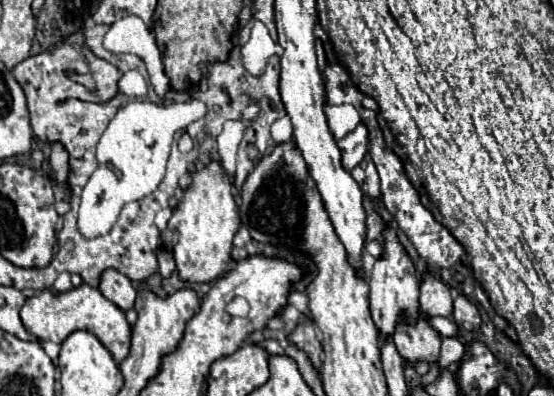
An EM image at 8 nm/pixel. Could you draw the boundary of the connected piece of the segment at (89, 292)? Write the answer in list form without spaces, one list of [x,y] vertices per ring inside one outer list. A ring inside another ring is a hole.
[[[81,283],[79,287],[73,287],[65,293],[43,289],[41,293],[29,297],[21,309],[21,321],[25,329],[39,341],[53,341],[61,345],[73,331],[89,331],[103,343],[103,347],[113,355],[117,363],[123,361],[129,353],[131,327],[125,319],[125,313],[115,303],[105,299],[99,289],[87,283]]]

